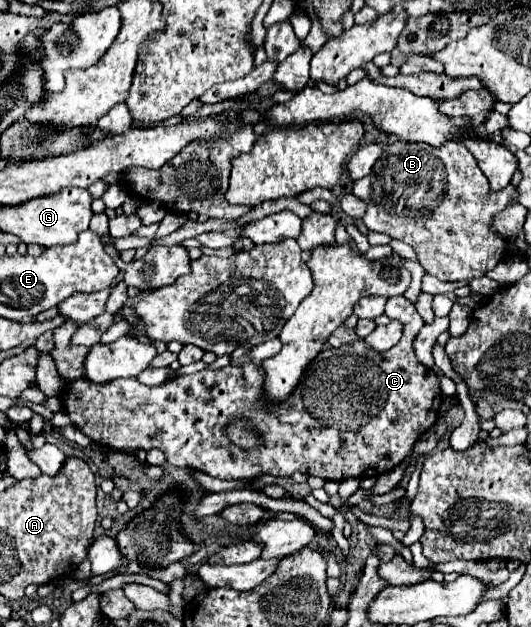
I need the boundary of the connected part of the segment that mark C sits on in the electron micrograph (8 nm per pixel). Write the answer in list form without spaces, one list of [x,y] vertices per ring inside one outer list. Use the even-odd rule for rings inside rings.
[[[389,297],[385,311],[387,317],[405,323],[405,333],[393,349],[379,353],[367,347],[365,341],[347,343],[339,349],[323,349],[305,367],[305,373],[293,393],[279,403],[265,401],[263,367],[243,363],[227,365],[217,371],[203,369],[193,375],[177,375],[157,387],[147,387],[133,377],[111,381],[109,385],[93,385],[87,379],[79,379],[63,387],[63,409],[71,417],[73,425],[89,435],[97,445],[125,453],[135,453],[139,449],[161,449],[171,465],[191,467],[219,479],[253,479],[259,473],[289,477],[295,471],[315,475],[325,481],[341,481],[349,477],[363,479],[373,477],[373,473],[381,475],[409,457],[415,441],[435,425],[443,399],[435,371],[421,365],[413,351],[413,339],[425,325],[415,305],[405,297]],[[235,419],[243,419],[247,421],[247,427],[257,429],[261,445],[251,449],[235,445],[227,437],[227,427]]]

